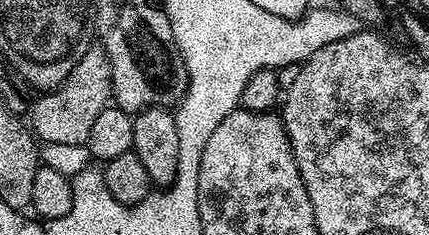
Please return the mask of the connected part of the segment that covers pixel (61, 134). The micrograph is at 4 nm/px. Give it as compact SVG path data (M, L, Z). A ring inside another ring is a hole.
M92 44L84 56L68 72L68 76L54 90L43 93L38 102L42 110L29 111L28 125L37 141L46 144L86 145L88 132L92 132L92 124L104 107L111 105L112 68L105 50L101 45Z

